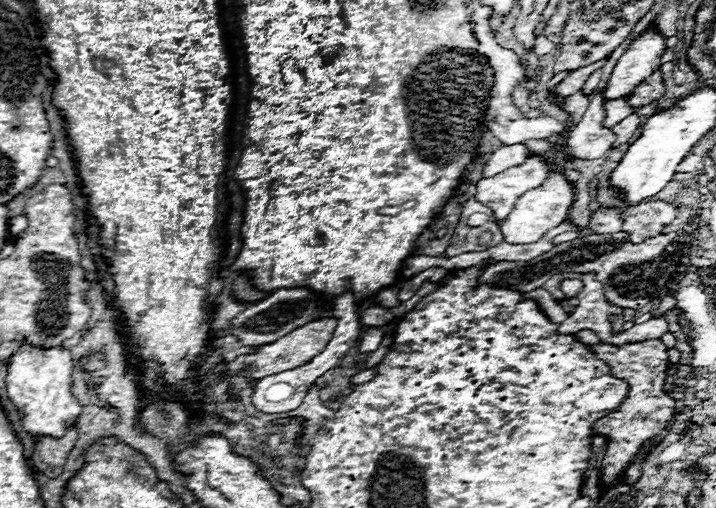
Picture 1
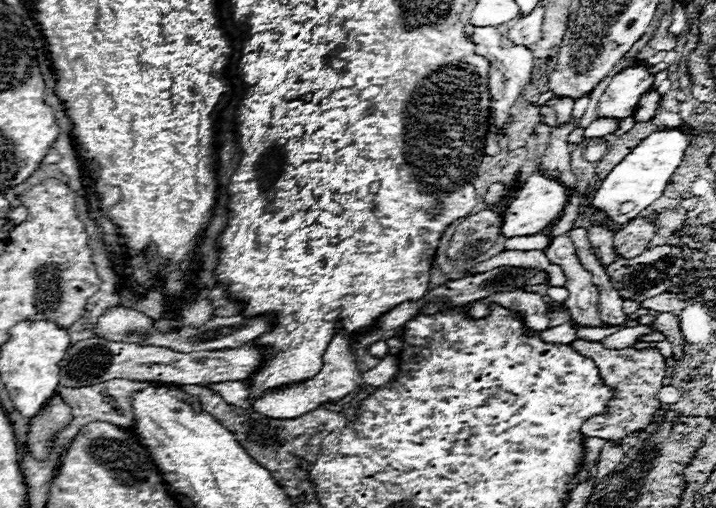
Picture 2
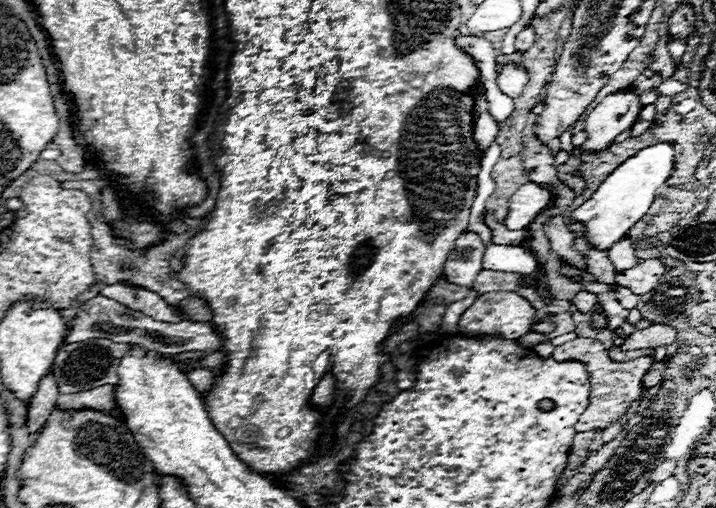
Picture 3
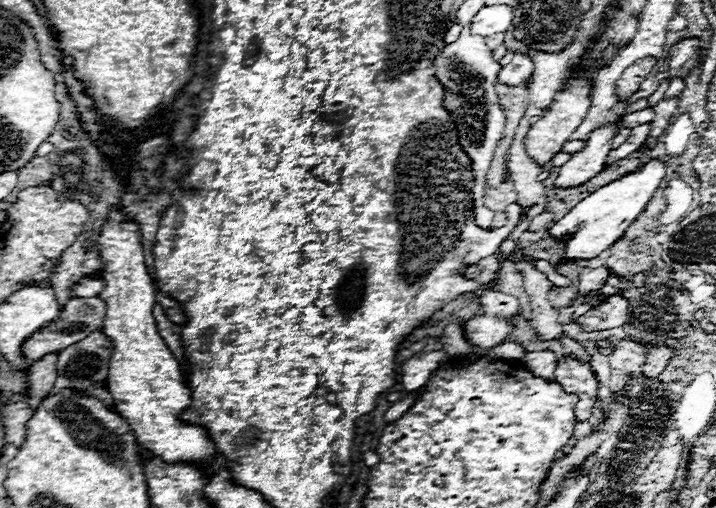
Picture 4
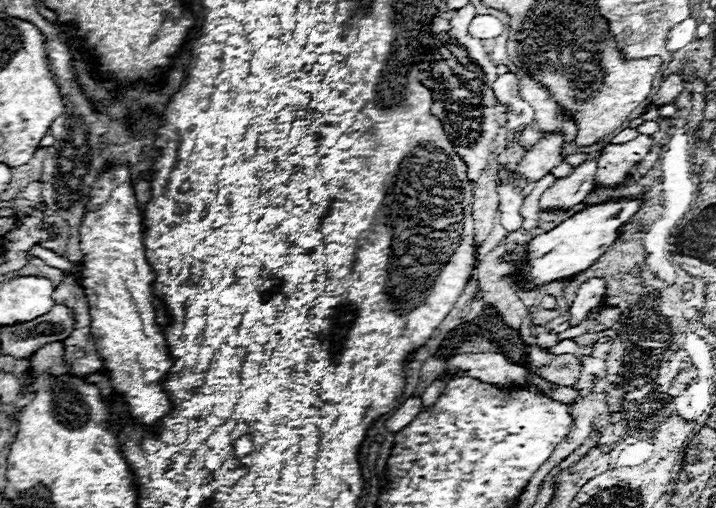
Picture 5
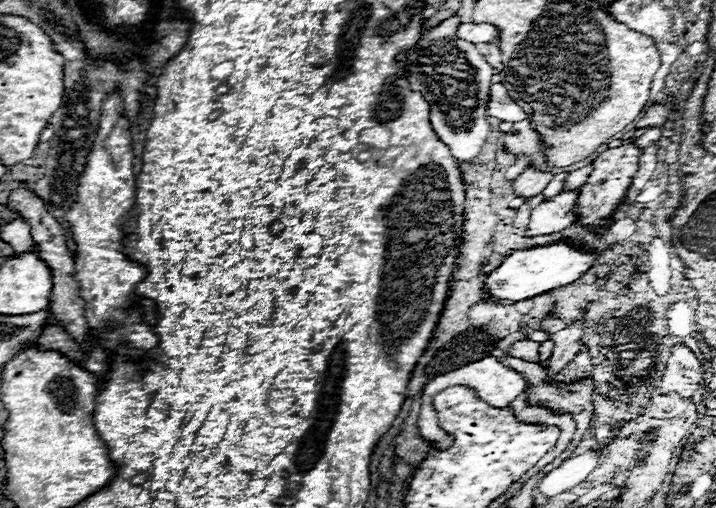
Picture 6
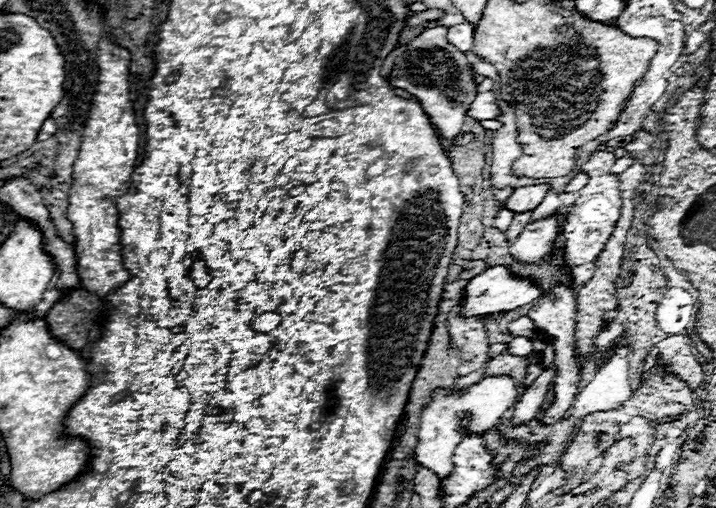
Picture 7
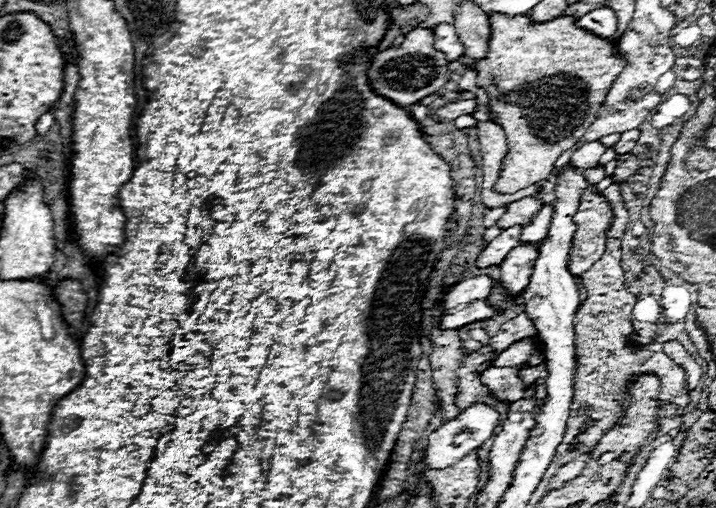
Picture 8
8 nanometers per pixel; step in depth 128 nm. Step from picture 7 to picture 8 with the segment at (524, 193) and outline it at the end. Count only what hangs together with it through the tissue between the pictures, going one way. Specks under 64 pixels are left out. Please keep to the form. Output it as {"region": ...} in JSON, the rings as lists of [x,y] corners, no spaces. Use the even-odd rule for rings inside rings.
{"region":[[[526,196],[508,204],[504,216],[496,222],[500,228],[510,228],[510,224],[526,224],[542,206],[542,200]]]}

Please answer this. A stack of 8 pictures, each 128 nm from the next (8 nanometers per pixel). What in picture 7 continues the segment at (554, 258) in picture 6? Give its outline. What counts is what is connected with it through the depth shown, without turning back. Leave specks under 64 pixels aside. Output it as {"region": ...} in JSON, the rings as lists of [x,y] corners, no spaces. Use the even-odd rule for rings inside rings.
{"region":[[[494,266],[474,276],[472,280],[468,280],[464,302],[462,302],[462,314],[484,316],[484,314],[496,314],[496,312],[510,312],[514,308],[534,302],[540,296],[542,296],[542,288],[538,288],[530,278],[514,274],[508,266]]]}

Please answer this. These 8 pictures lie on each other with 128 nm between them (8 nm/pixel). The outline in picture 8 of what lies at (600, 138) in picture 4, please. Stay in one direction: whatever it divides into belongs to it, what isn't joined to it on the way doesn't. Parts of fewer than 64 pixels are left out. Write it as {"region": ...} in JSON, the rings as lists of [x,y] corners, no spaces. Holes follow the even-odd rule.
{"region":[[[518,244],[508,252],[502,262],[500,282],[510,294],[518,294],[528,286],[538,254],[540,244]]]}

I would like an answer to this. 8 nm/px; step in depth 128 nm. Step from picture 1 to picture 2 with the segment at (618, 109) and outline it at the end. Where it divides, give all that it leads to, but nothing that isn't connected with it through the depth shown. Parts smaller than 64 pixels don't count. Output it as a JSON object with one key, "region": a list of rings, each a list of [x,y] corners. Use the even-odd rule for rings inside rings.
{"region":[[[598,118],[596,122],[592,122],[586,128],[586,136],[606,136],[606,134],[612,134],[612,132],[618,130],[618,124],[620,124],[620,120],[616,120],[616,118]]]}

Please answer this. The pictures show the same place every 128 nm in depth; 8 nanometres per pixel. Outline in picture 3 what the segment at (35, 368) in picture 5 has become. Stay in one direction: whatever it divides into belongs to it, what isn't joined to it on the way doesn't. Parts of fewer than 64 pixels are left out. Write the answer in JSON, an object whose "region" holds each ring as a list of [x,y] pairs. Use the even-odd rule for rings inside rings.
{"region":[[[50,372],[50,376],[42,378],[42,384],[38,392],[34,394],[34,400],[28,404],[28,432],[30,434],[42,432],[42,428],[48,422],[48,416],[56,408],[58,394],[60,394],[58,384],[54,384],[52,372]]]}

